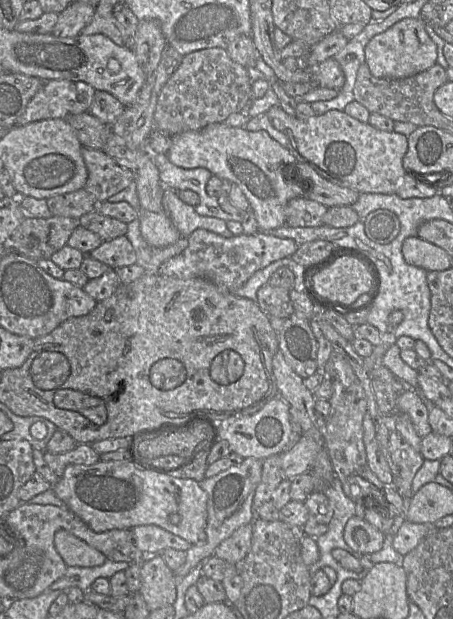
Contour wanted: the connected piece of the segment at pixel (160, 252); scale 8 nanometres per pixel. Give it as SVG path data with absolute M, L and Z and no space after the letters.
M138 218L127 224L126 237L135 250L136 263L148 273L157 273L162 263L182 253L188 244L187 238L181 236L176 243L165 248L150 246L141 235Z

